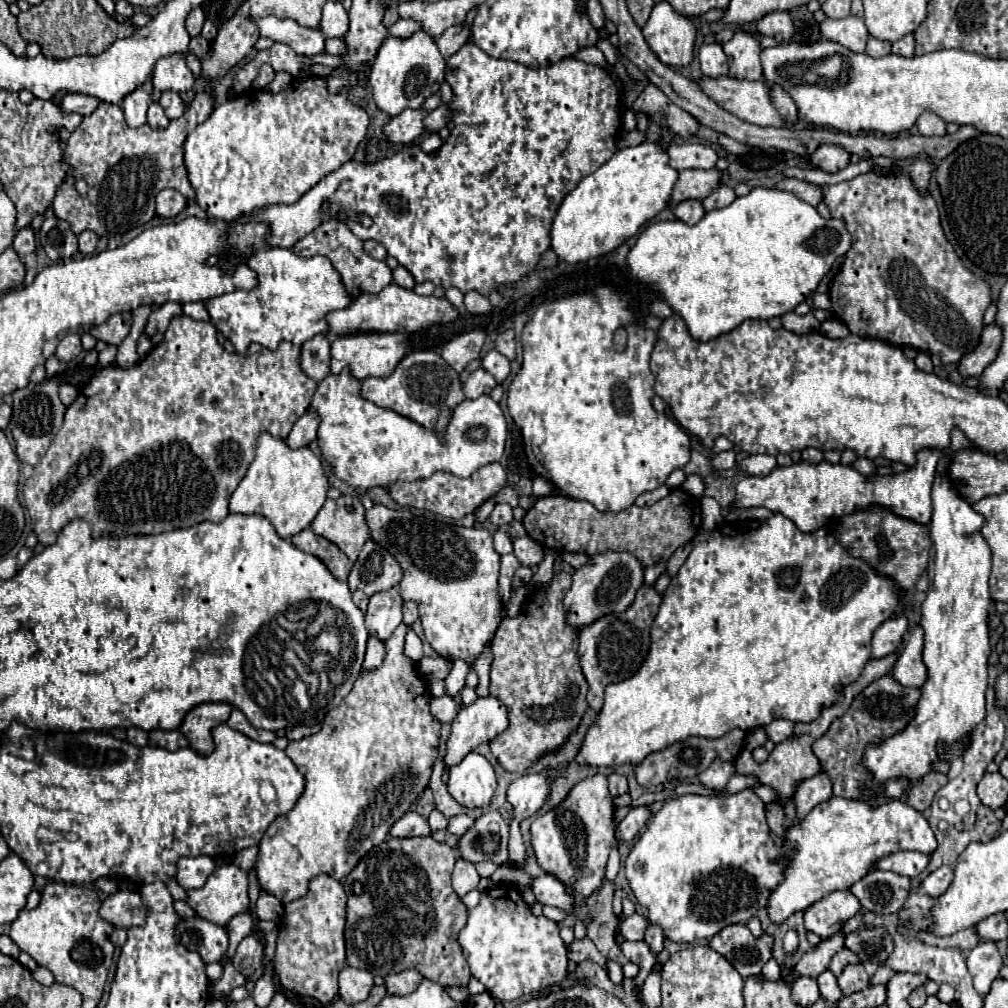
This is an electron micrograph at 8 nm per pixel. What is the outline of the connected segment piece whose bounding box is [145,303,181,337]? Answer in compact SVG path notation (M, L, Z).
M165 303L165 305L161 305L159 309L155 309L149 315L149 321L145 325L145 335L153 337L157 333L163 333L167 329L171 317L179 315L179 313L181 313L181 305L179 303Z

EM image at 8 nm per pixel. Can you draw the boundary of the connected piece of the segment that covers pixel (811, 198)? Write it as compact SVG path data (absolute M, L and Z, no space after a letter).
M785 179L777 185L777 189L783 191L791 191L795 193L799 199L807 201L809 205L817 205L823 199L823 187L815 185L815 183L807 183L807 181L799 181L799 179Z

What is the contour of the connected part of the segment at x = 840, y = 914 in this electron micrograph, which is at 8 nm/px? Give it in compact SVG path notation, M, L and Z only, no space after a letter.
M833 891L805 909L805 929L827 939L841 929L841 923L861 909L851 891Z

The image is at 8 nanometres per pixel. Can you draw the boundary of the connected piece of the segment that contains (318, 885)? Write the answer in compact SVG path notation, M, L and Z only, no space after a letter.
M317 875L309 883L309 893L285 905L279 921L275 975L279 983L297 993L317 999L321 1005L335 1001L339 993L339 973L347 965L345 957L345 903L347 895L339 881L329 875Z

